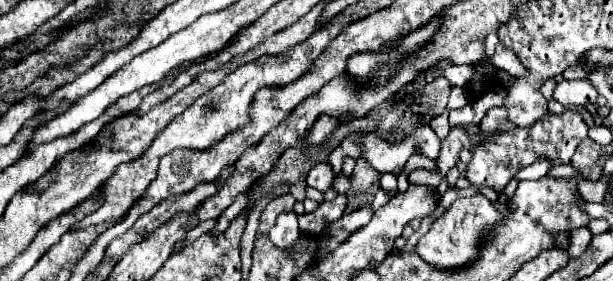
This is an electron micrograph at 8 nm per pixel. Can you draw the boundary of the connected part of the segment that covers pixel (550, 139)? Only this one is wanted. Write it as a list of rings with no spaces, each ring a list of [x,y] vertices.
[[[502,106],[490,108],[488,114],[482,118],[480,128],[482,128],[482,134],[486,136],[486,140],[478,148],[472,148],[472,160],[466,170],[466,178],[474,186],[490,186],[496,194],[504,192],[506,184],[514,178],[514,174],[518,170],[534,164],[540,158],[550,160],[552,164],[570,164],[576,146],[588,134],[588,128],[586,128],[582,116],[576,112],[562,112],[562,114],[548,112],[538,124],[534,124],[534,128],[514,128],[512,132],[494,136],[494,130],[502,120],[506,120],[506,108],[502,108]]]

